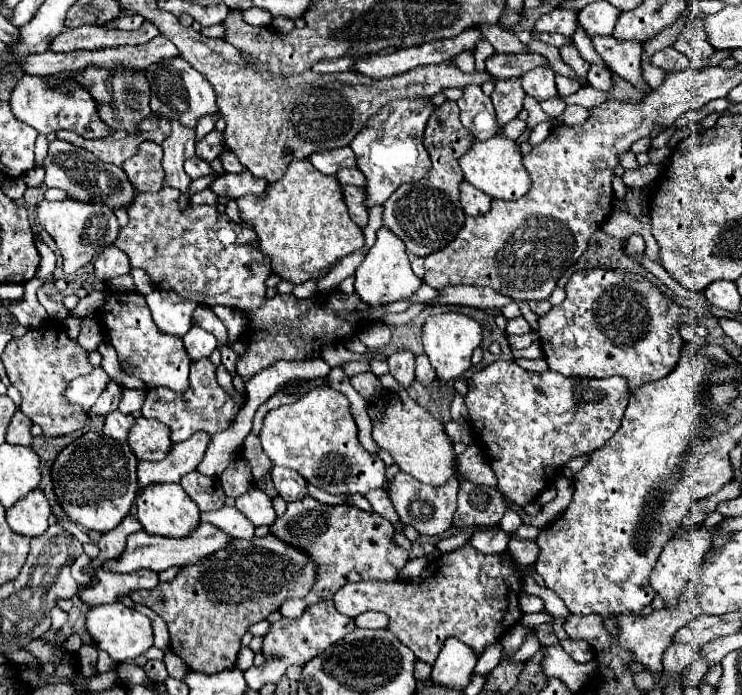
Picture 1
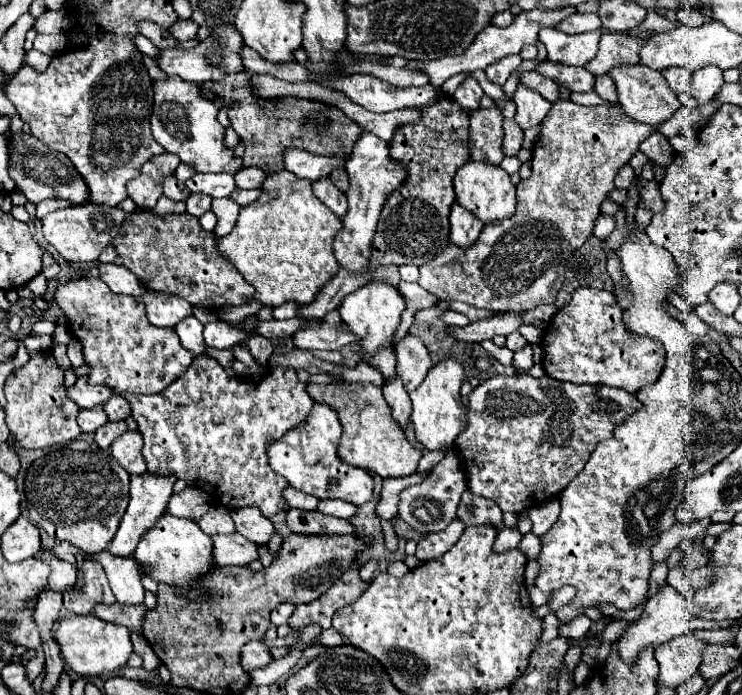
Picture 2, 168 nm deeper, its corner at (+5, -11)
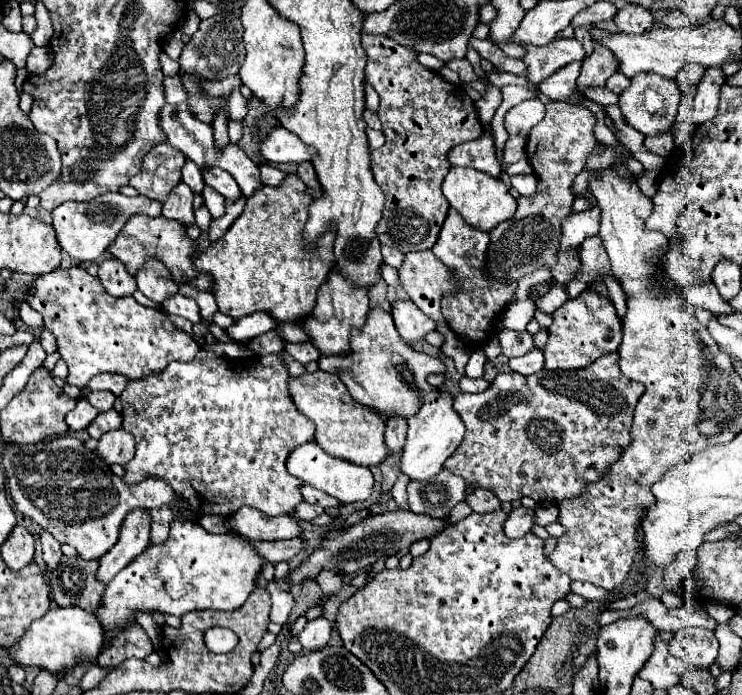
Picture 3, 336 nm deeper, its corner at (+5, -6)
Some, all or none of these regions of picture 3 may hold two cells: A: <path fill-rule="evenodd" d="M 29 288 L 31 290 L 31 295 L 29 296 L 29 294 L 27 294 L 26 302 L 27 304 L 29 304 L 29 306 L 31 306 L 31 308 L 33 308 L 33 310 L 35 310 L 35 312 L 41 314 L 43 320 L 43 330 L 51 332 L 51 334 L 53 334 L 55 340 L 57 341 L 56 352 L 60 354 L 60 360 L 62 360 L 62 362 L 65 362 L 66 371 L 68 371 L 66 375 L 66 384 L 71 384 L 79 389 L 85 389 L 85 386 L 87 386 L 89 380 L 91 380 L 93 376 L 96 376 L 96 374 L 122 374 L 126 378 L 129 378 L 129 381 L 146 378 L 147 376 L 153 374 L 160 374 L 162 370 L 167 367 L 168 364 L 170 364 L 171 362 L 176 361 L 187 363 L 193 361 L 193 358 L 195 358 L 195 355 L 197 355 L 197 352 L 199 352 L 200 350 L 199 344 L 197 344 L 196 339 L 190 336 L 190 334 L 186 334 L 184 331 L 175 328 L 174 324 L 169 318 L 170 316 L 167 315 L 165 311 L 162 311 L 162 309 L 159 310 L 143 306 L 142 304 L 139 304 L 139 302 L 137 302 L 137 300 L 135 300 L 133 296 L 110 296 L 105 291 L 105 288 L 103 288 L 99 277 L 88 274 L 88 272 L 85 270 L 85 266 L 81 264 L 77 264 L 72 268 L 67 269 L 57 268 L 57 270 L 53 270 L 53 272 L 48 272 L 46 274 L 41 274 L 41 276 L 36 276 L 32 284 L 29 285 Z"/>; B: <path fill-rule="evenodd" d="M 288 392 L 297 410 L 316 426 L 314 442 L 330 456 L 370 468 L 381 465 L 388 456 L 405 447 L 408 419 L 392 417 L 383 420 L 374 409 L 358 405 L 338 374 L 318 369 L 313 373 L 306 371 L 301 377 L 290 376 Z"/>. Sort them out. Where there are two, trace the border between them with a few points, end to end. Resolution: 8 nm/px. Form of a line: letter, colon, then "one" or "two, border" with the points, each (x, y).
A: one
B: two, border (386, 420), (383, 441), (387, 456)

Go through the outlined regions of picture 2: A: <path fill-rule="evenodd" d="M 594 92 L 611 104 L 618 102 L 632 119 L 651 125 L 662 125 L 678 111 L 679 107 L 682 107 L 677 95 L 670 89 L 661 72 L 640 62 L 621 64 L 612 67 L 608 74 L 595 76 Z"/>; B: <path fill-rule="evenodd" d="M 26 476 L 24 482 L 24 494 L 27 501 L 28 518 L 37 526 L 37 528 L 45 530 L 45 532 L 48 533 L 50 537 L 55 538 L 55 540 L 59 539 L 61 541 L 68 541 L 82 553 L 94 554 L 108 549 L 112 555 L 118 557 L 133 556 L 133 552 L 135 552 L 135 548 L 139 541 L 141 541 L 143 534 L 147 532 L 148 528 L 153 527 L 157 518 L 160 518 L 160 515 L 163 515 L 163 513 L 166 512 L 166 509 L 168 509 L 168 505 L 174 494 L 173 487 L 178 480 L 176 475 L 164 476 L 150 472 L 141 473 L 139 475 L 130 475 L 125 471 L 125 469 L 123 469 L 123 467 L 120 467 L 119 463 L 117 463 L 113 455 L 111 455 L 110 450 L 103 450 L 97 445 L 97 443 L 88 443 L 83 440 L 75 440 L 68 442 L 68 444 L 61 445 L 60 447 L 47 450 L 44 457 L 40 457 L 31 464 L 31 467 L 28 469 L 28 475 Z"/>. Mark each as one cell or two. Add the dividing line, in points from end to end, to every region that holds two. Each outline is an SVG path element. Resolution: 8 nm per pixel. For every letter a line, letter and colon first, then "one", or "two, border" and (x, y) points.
A: two, border (608, 73), (614, 83), (618, 101)
B: two, border (130, 475), (129, 500), (120, 518), (118, 529), (109, 542), (108, 548)

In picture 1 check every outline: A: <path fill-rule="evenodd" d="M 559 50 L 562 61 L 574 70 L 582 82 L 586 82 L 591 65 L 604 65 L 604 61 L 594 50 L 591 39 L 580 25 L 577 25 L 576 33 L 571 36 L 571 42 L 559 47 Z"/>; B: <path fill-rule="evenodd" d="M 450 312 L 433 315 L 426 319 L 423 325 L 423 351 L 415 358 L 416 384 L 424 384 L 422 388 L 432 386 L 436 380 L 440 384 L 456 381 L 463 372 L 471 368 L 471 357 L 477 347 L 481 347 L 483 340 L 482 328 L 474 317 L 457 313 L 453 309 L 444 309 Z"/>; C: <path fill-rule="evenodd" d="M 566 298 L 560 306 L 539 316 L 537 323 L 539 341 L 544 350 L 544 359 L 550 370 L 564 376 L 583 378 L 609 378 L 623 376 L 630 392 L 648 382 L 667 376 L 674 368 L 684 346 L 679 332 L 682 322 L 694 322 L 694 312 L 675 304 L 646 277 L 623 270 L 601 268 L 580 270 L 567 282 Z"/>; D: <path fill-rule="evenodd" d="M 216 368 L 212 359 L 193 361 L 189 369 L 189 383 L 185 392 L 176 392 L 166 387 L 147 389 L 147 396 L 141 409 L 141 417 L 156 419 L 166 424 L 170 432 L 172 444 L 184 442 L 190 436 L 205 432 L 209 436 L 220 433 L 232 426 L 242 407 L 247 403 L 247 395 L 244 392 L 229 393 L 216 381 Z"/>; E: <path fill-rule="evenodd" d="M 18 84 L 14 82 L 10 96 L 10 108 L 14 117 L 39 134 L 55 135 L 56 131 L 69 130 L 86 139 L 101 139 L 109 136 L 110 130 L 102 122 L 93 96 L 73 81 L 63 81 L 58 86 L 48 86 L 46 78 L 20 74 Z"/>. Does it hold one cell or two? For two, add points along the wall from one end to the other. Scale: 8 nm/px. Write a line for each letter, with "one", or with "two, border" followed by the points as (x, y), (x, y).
A: two, border (572, 41), (576, 49), (591, 64)
B: two, border (422, 352), (426, 355), (436, 379)
C: one
D: one
E: one

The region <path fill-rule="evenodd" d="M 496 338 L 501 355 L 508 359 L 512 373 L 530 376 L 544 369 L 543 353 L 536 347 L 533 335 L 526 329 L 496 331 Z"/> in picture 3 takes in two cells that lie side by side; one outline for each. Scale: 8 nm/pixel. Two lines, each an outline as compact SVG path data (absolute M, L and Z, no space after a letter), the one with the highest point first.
M510 329L496 331L496 338L498 347L501 348L502 357L507 359L524 356L537 348L533 335L526 329L522 329L522 331Z
M539 348L531 350L524 356L508 359L512 373L530 376L544 369L544 357Z

